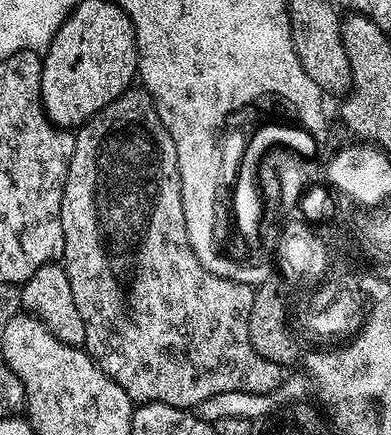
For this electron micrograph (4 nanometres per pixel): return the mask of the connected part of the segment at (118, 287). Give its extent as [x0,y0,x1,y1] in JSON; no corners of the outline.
[61,87,282,410]

